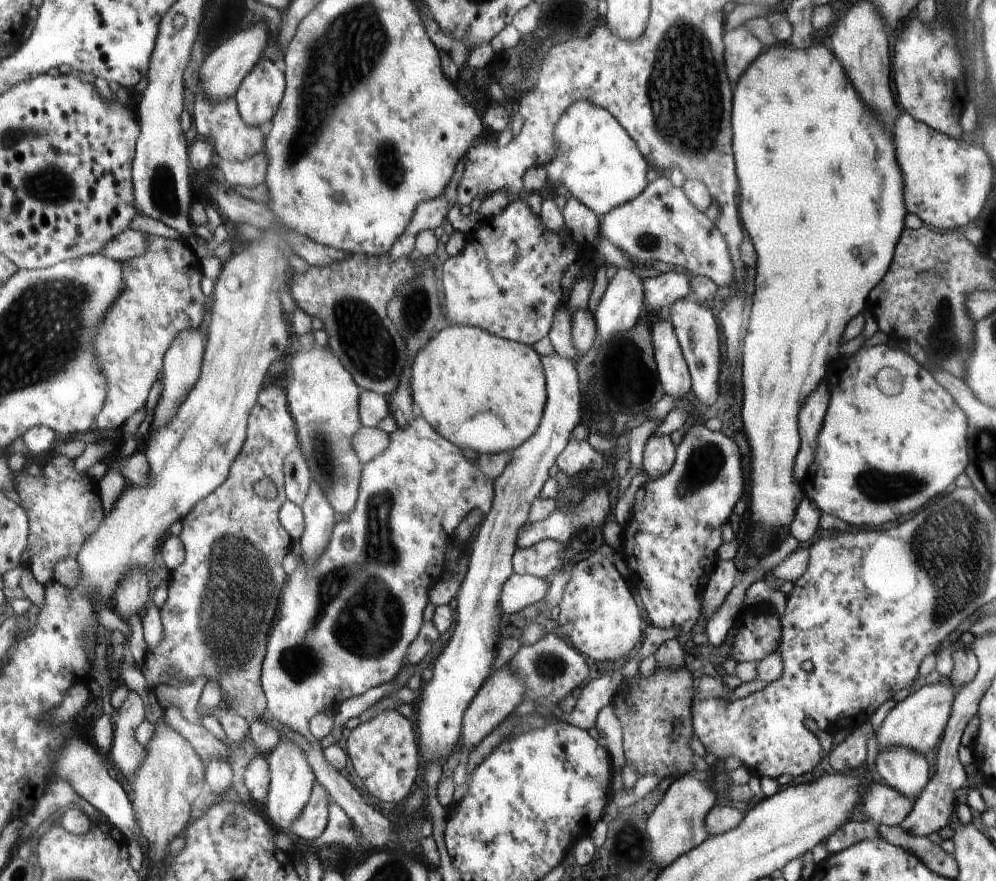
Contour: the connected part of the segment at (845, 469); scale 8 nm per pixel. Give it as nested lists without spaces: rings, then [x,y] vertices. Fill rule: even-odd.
[[[873,345],[852,355],[846,358],[846,368],[834,368],[832,376],[828,376],[828,382],[832,382],[832,410],[827,410],[828,422],[824,422],[820,438],[816,438],[816,462],[812,462],[800,486],[822,513],[863,529],[868,526],[862,524],[878,526],[892,522],[894,516],[906,516],[946,492],[968,464],[968,420],[955,398],[932,378],[931,371],[920,366],[903,348]],[[888,367],[898,370],[904,382],[910,382],[902,384],[904,388],[896,396],[884,394],[876,383],[876,374]]]

